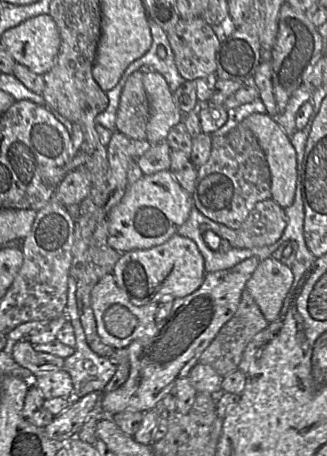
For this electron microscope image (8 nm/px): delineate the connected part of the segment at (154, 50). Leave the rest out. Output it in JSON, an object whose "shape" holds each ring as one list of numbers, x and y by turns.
{"shape":[[149,19,149,27,152,36,150,49,126,68,119,81,128,79,129,76,139,70,140,67,148,66,152,68,152,71,159,72,164,76,173,92,184,84,186,80,180,75,176,67,173,52,168,41,168,33,152,19]]}

